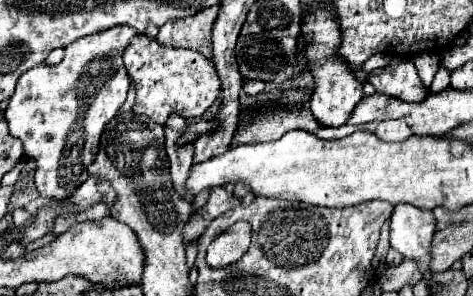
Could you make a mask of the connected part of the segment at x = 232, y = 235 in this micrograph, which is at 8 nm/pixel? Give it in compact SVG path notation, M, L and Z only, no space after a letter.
M236 222L226 232L222 232L208 246L206 262L210 268L226 268L242 258L250 244L250 226L246 222Z

